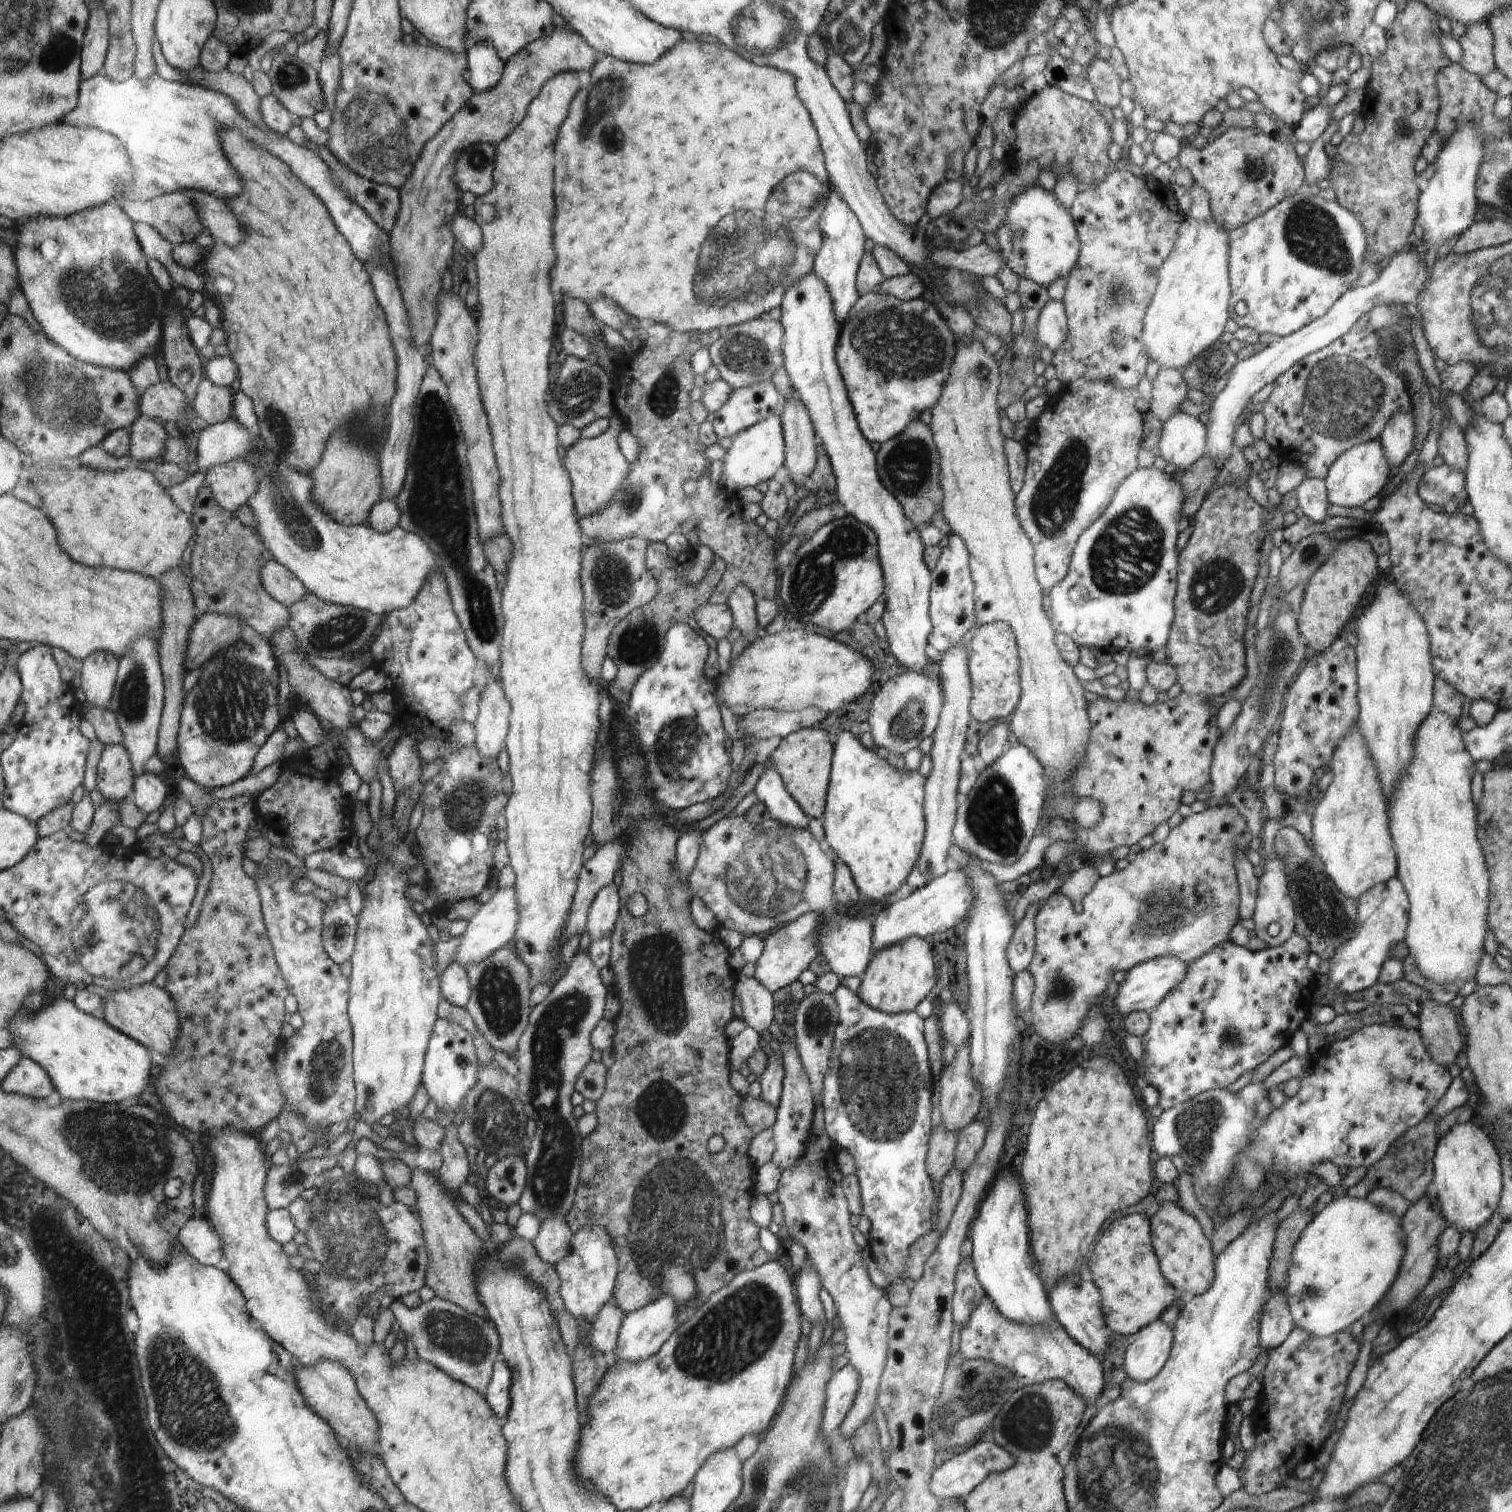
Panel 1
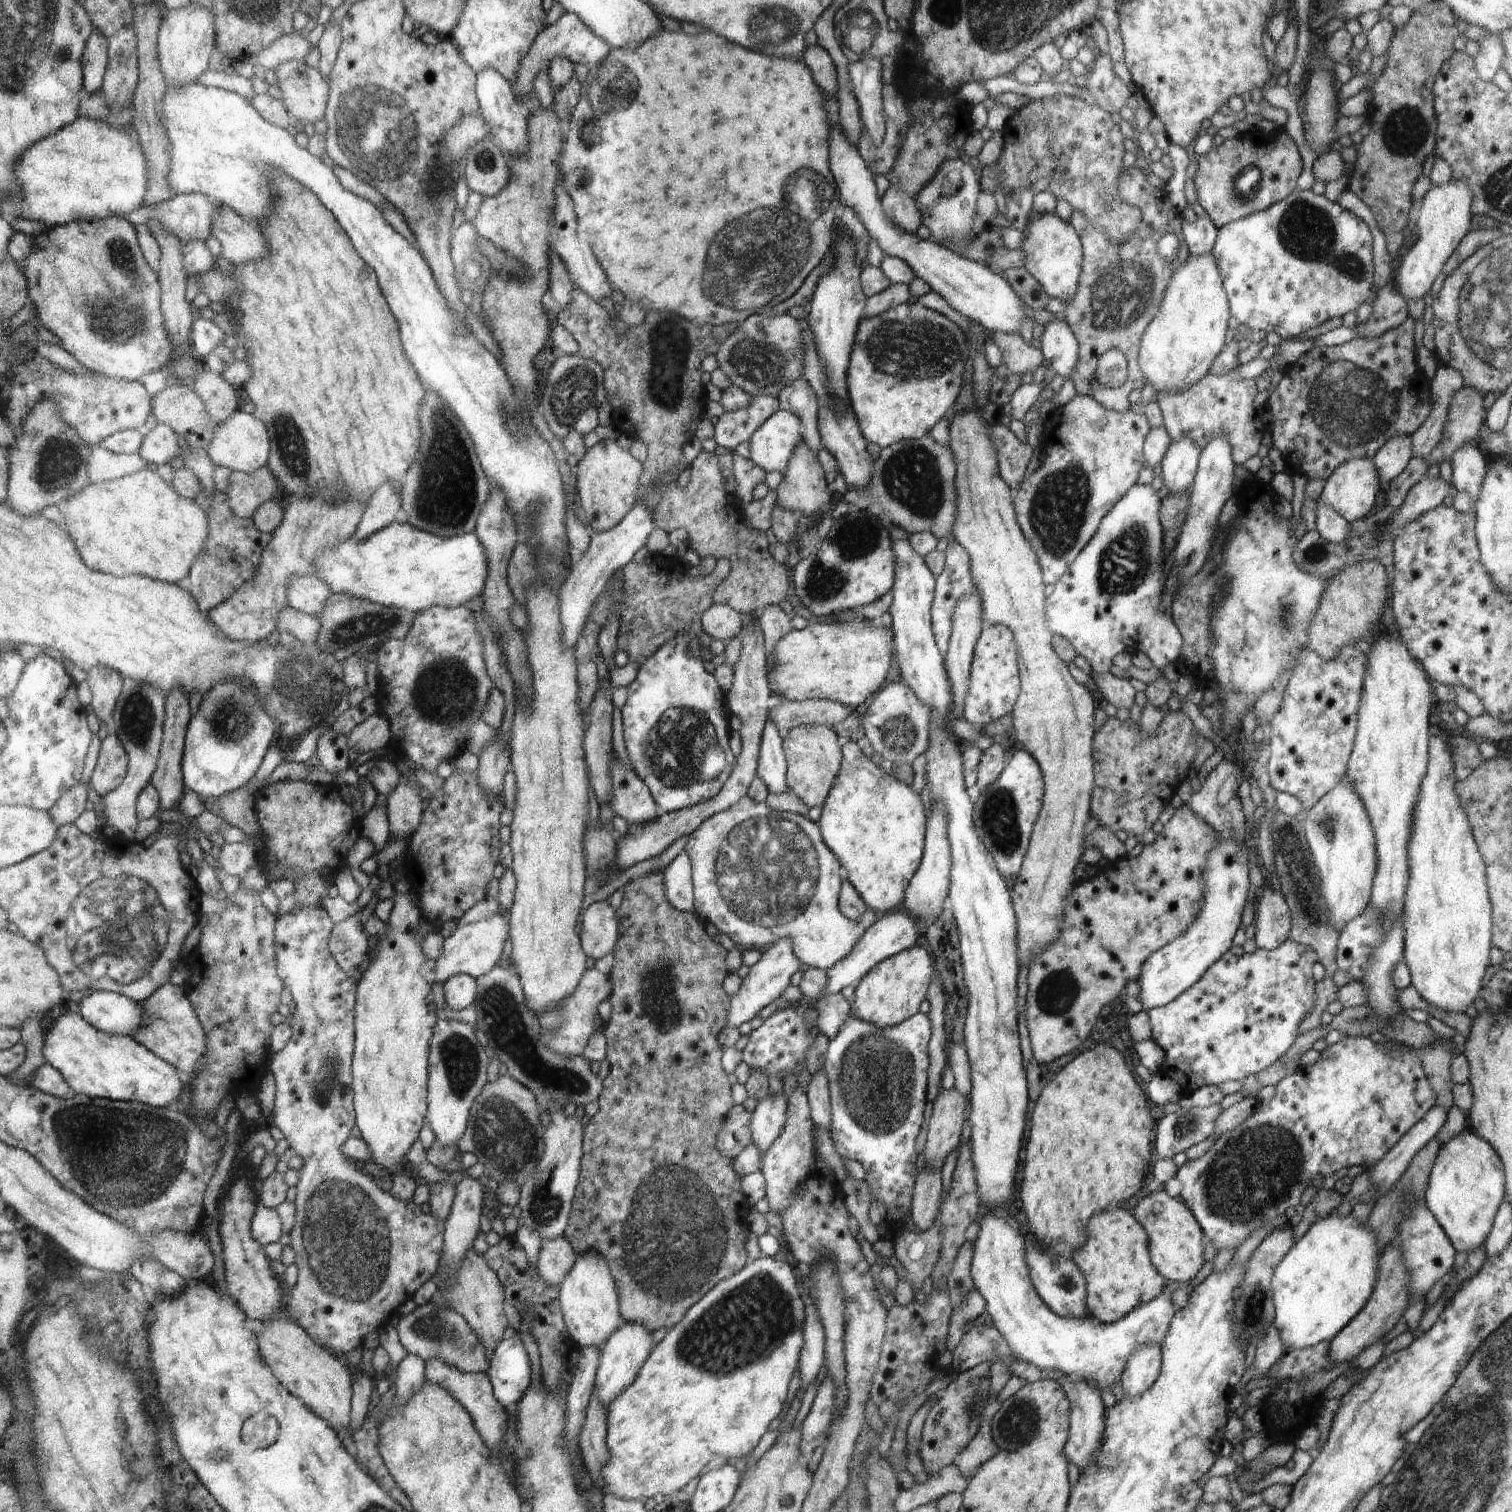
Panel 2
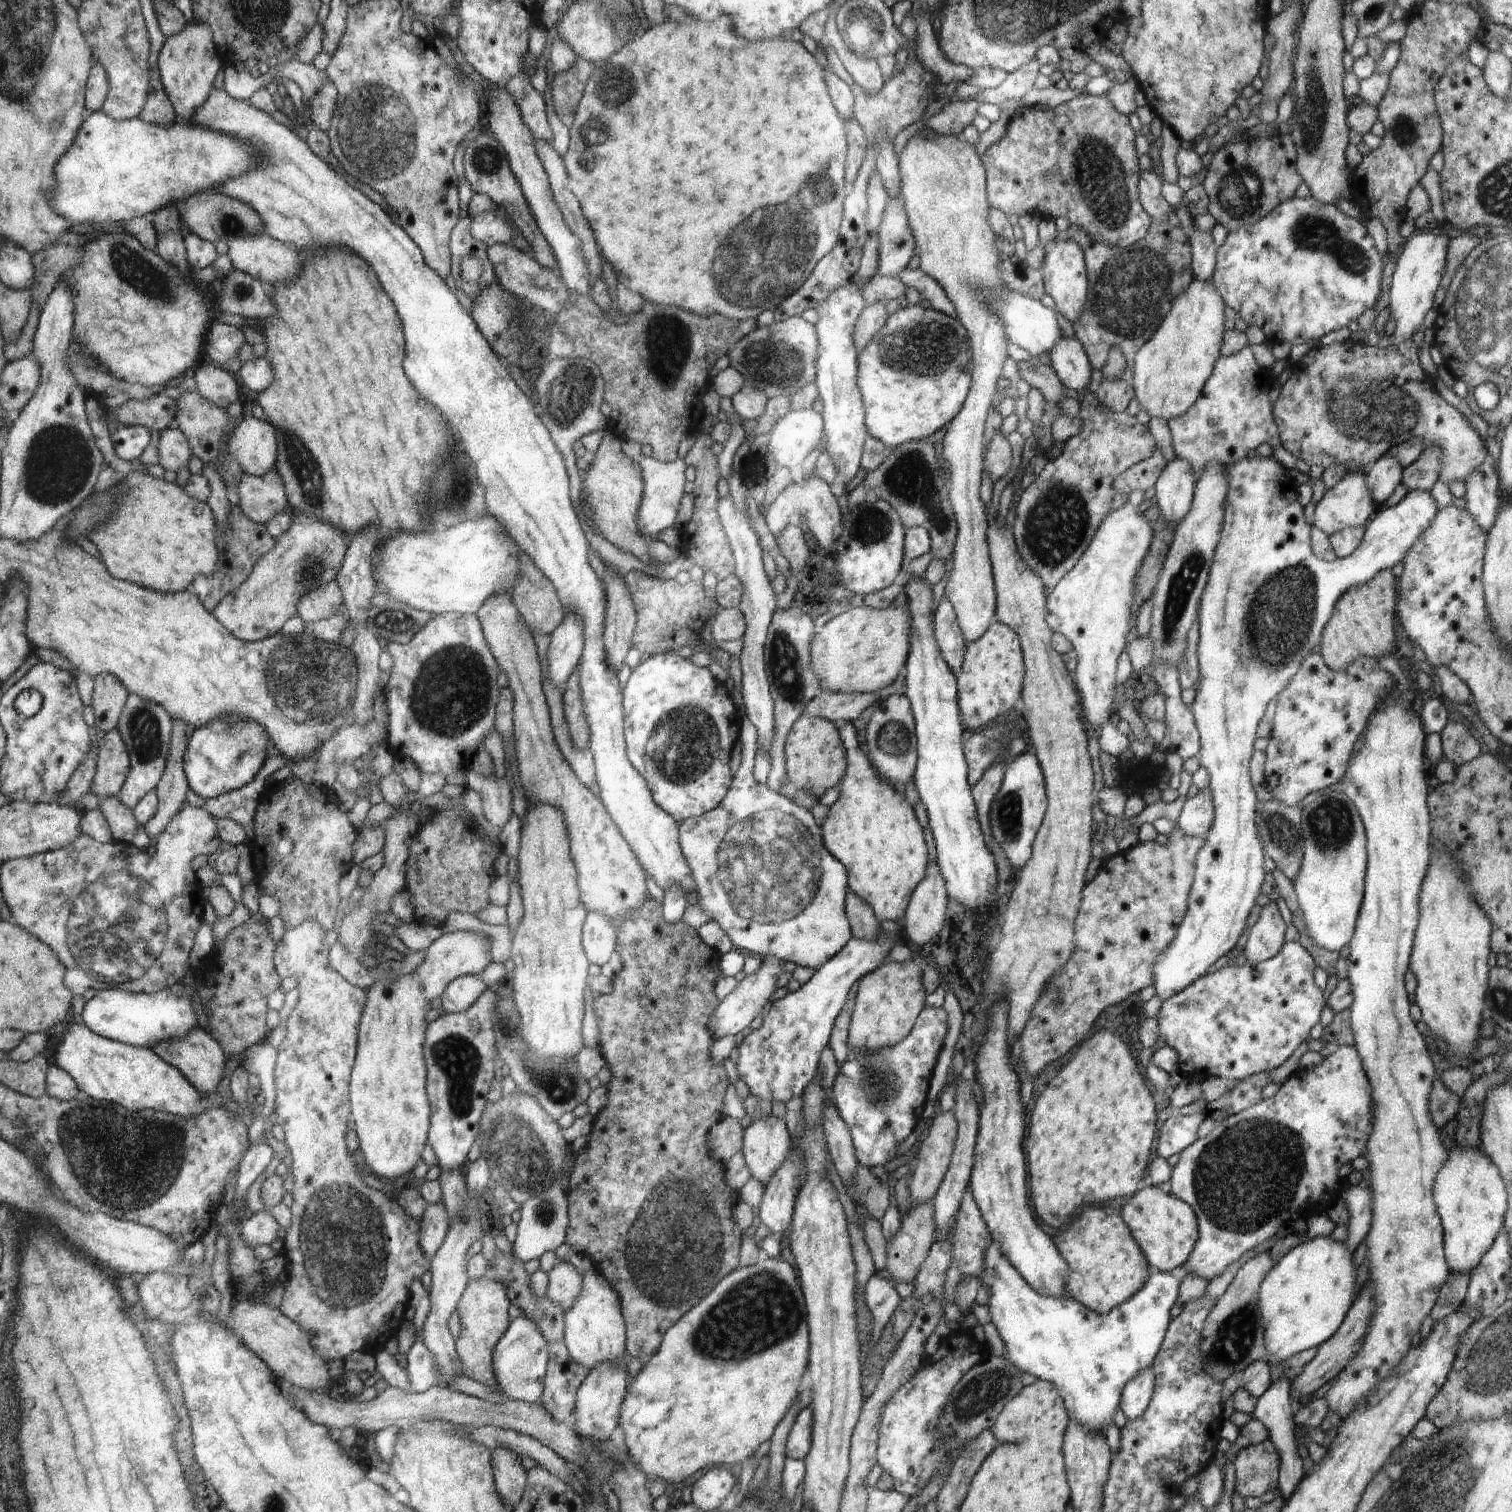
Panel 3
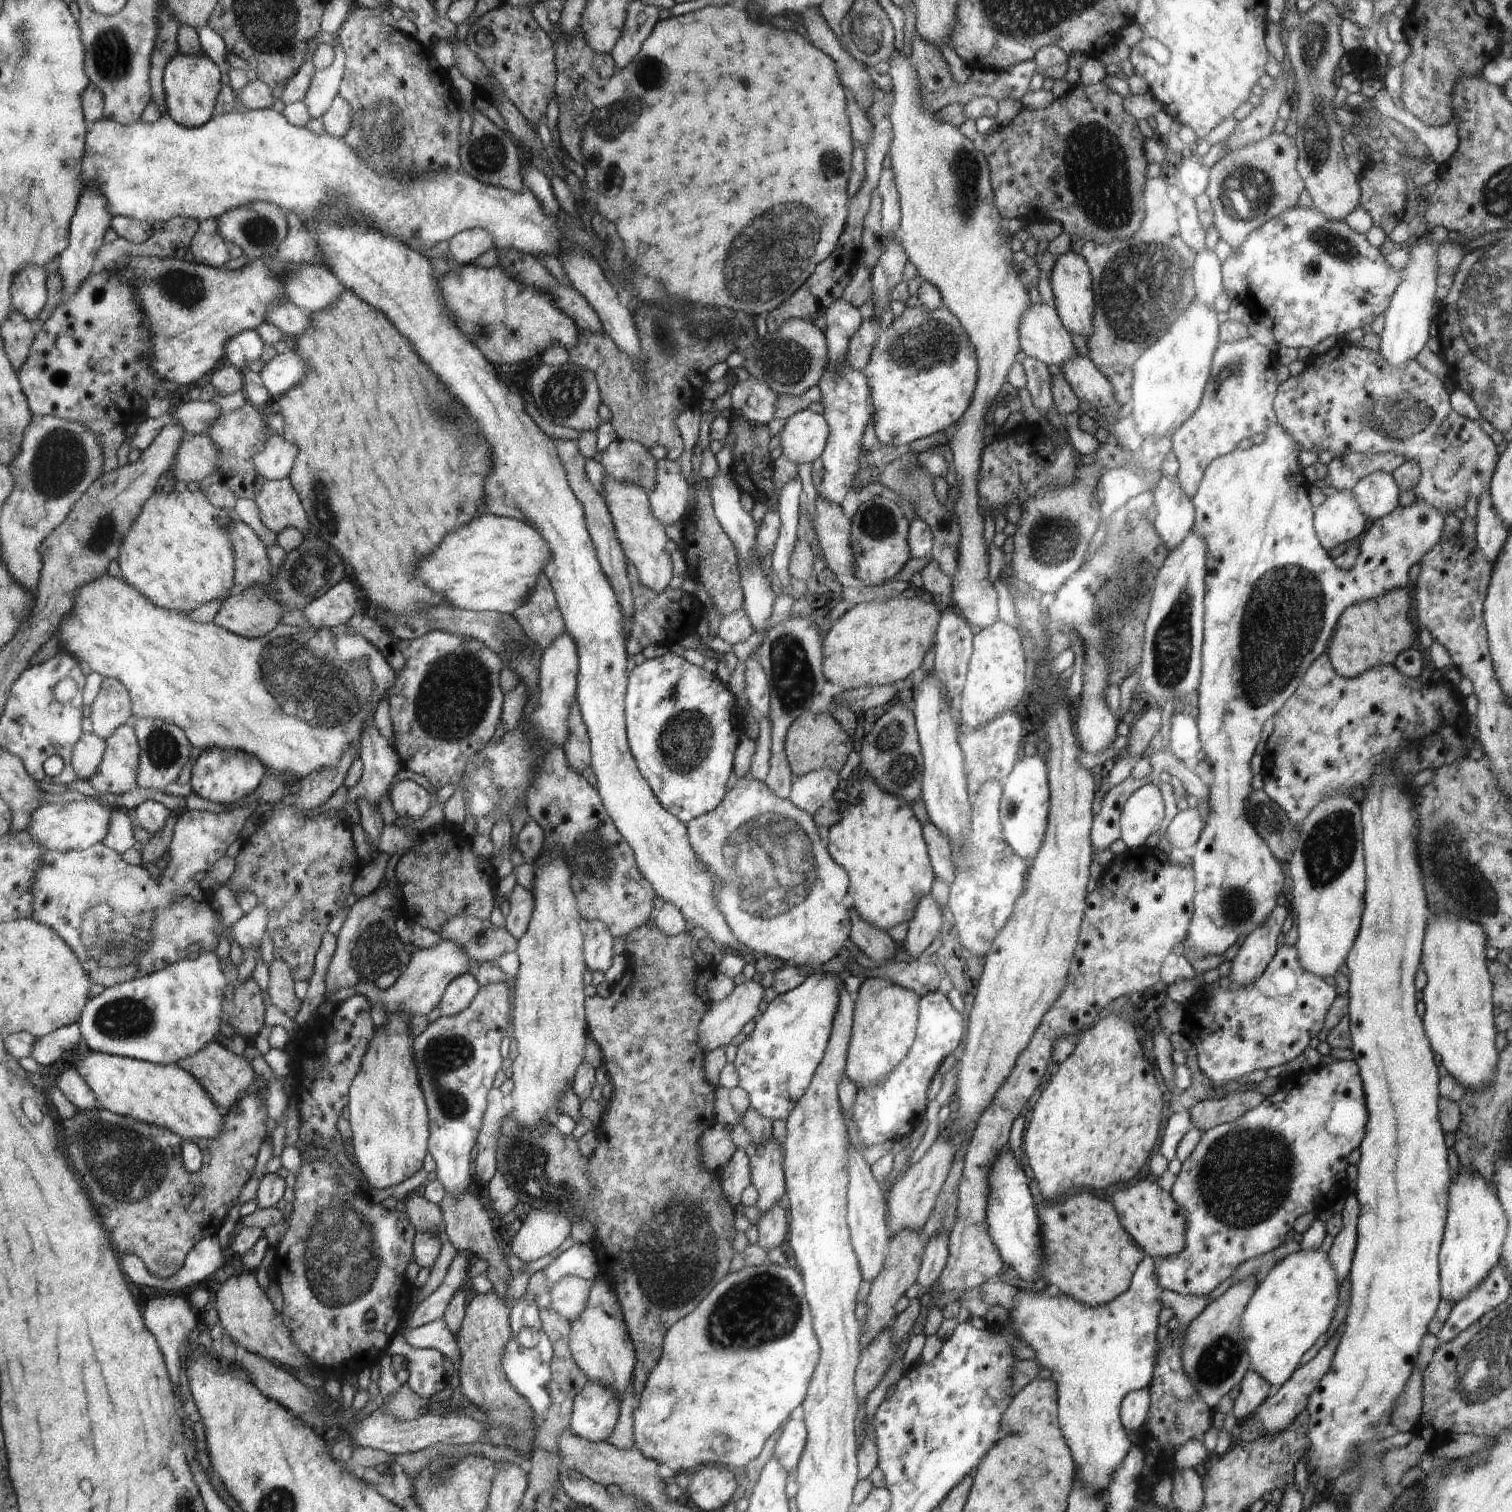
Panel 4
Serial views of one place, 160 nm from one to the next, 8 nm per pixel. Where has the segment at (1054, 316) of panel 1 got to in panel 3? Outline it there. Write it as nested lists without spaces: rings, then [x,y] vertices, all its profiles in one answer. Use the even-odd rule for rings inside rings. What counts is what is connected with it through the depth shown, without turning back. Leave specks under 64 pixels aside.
[[[1064,337],[1049,350],[1050,364],[1066,388],[1080,392],[1089,386],[1092,367],[1082,343],[1076,337]]]

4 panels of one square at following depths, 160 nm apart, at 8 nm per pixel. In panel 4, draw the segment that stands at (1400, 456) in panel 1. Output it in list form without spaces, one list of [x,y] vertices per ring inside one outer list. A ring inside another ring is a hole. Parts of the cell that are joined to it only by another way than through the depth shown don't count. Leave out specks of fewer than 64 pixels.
[[[1373,472],[1359,480],[1351,492],[1369,524],[1398,506],[1399,488],[1391,473]]]

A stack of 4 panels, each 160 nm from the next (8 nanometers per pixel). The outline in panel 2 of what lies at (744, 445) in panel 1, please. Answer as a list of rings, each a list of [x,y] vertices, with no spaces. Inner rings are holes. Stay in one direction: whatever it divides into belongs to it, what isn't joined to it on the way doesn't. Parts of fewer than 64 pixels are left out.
[[[778,410],[748,440],[749,466],[759,466],[765,473],[784,473],[797,442],[802,441],[802,429],[802,423],[792,412]]]

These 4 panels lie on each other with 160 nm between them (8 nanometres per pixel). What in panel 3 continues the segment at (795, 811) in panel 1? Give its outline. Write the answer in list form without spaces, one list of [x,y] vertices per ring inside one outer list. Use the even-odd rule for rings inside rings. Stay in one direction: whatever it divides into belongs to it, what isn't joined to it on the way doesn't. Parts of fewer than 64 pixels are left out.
[[[730,500],[720,502],[720,518],[722,518],[724,532],[728,534],[727,537],[730,540],[730,546],[732,546],[735,575],[743,586],[742,602],[739,602],[739,608],[746,617],[746,634],[742,638],[743,647],[738,656],[743,676],[741,682],[742,705],[745,706],[747,717],[757,730],[759,748],[769,754],[775,738],[776,724],[773,698],[765,673],[763,650],[767,639],[767,630],[777,607],[777,600],[772,591],[771,579],[764,572],[764,554],[758,535],[750,527],[749,518],[736,509]]]

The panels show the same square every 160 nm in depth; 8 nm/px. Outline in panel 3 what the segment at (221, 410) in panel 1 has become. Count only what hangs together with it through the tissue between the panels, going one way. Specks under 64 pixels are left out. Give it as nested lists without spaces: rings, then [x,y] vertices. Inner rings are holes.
[[[206,360],[196,372],[199,393],[218,408],[226,409],[238,400],[240,382],[218,364]]]

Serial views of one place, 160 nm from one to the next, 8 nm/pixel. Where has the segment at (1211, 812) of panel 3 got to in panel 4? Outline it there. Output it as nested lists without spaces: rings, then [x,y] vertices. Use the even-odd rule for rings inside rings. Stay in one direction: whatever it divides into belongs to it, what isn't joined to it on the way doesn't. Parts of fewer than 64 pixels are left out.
[[[1189,808],[1179,811],[1170,824],[1167,832],[1169,842],[1178,848],[1188,848],[1194,846],[1201,838],[1202,818],[1197,808]]]

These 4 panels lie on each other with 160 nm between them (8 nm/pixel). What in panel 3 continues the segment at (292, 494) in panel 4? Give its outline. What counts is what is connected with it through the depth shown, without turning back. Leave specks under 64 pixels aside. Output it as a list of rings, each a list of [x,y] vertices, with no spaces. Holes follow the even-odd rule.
[[[274,467],[261,477],[244,473],[239,478],[235,490],[239,496],[237,505],[254,522],[265,524],[277,512],[292,512],[286,496],[285,483],[281,473]]]

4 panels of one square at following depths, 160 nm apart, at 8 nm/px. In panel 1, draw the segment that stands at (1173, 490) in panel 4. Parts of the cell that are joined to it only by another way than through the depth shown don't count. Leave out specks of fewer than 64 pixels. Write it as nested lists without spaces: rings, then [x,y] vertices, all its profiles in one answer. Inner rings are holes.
[[[1178,412],[1163,422],[1157,446],[1162,458],[1180,472],[1205,454],[1206,439],[1207,428],[1198,417]]]

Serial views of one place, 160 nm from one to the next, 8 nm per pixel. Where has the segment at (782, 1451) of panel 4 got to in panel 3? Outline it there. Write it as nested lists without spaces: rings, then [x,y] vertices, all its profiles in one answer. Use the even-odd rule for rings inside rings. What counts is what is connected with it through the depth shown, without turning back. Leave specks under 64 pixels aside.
[[[810,1405],[798,1413],[786,1441],[786,1457],[805,1460],[805,1456],[811,1449],[813,1420],[813,1410]]]

